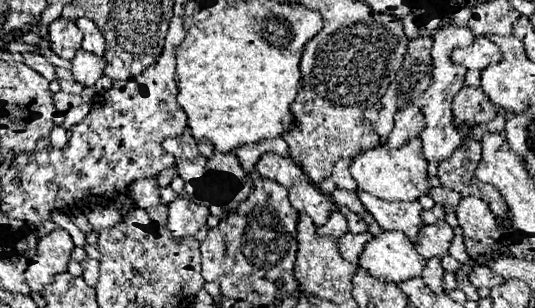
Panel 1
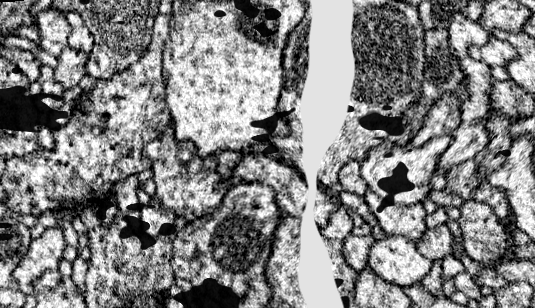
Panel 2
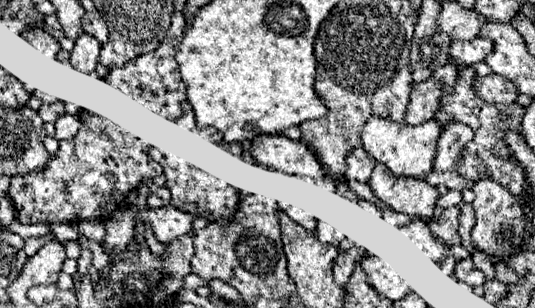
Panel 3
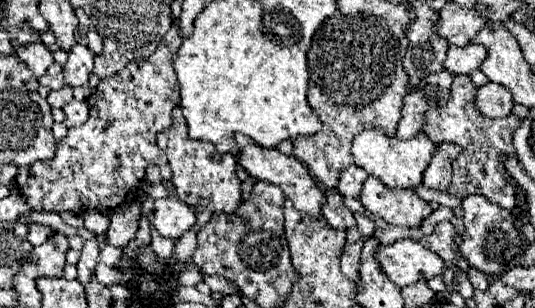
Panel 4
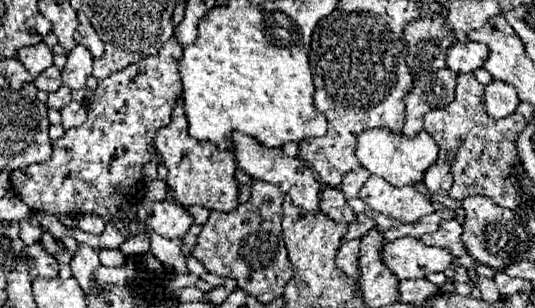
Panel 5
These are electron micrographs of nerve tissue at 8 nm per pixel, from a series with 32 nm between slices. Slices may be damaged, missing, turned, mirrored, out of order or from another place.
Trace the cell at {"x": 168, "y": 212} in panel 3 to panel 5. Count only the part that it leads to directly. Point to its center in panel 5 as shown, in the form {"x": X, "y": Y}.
{"x": 168, "y": 219}

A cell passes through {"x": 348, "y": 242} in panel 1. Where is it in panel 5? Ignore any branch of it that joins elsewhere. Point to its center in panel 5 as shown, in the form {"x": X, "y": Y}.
{"x": 348, "y": 253}

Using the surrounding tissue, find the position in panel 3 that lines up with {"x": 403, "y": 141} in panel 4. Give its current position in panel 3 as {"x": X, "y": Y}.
{"x": 413, "y": 125}

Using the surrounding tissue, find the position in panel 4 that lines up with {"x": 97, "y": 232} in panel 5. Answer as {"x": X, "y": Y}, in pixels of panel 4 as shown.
{"x": 100, "y": 231}

